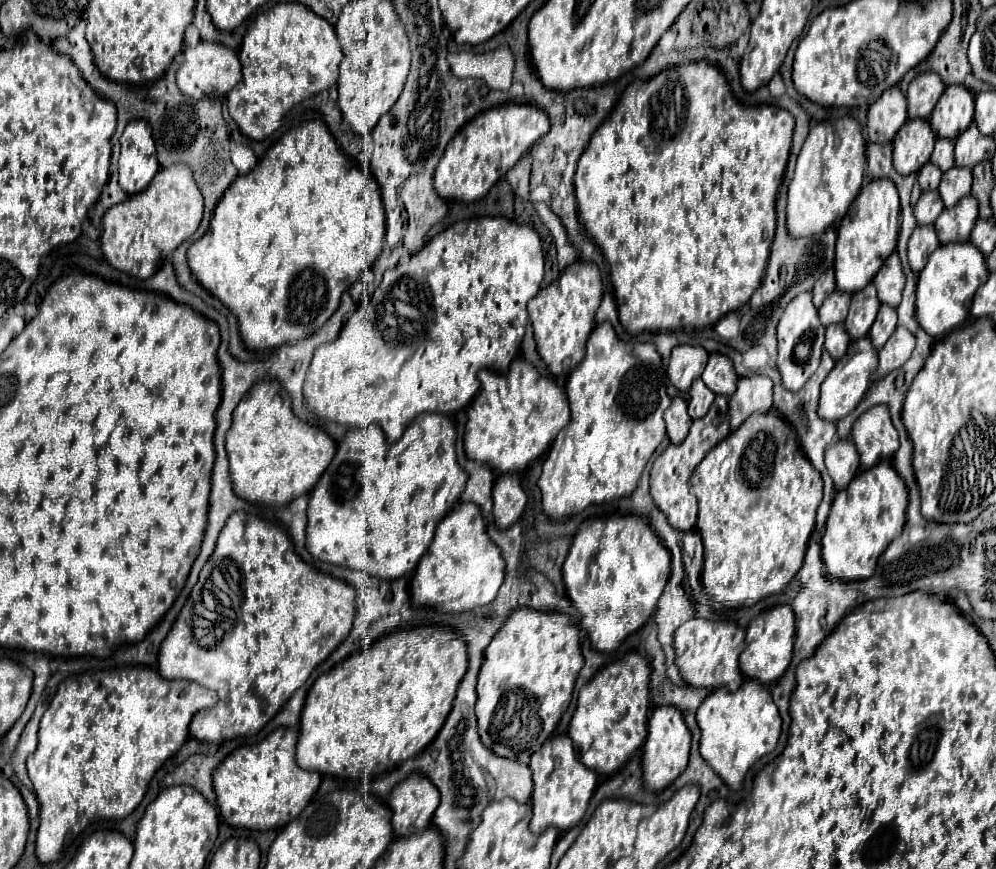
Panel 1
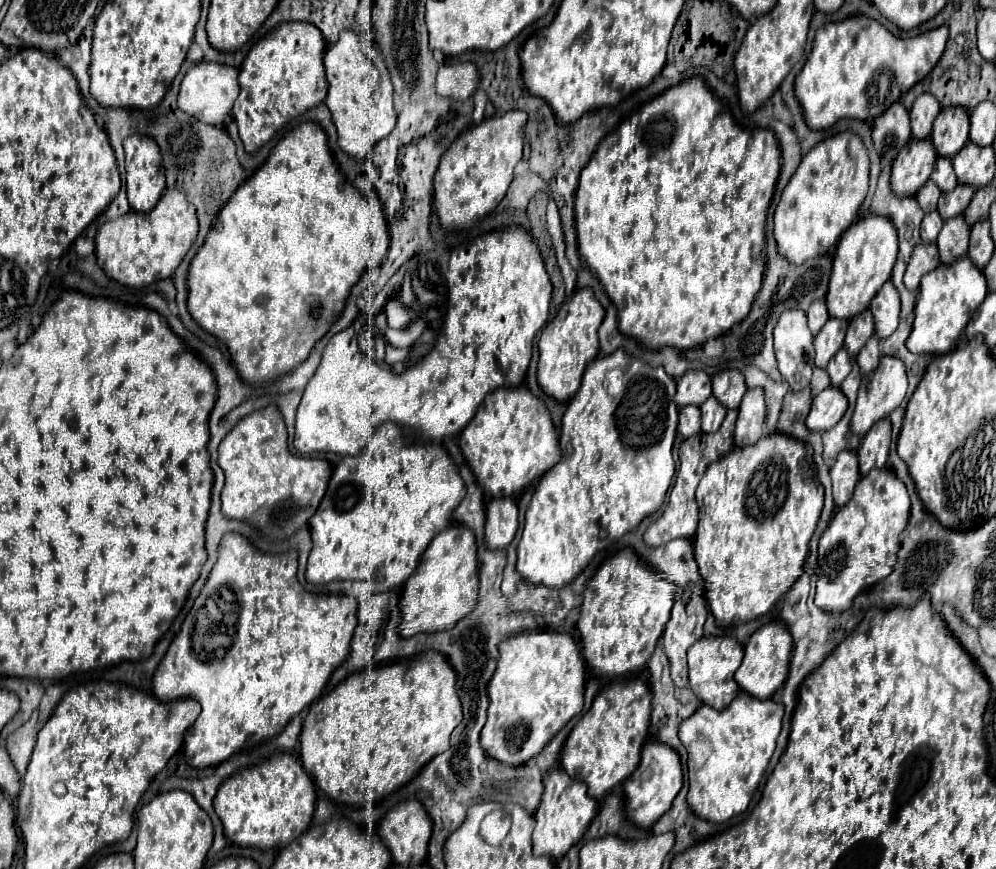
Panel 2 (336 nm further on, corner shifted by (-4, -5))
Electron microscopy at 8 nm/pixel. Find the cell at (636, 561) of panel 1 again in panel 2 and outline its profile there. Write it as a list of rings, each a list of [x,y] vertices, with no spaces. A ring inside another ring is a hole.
[[[630,548],[606,560],[586,584],[578,620],[582,656],[592,672],[598,676],[626,676],[642,670],[670,618],[674,592],[676,586],[638,560]]]

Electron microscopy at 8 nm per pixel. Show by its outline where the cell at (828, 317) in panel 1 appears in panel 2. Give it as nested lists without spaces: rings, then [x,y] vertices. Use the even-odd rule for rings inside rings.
[[[830,318],[826,326],[822,328],[822,334],[814,338],[814,348],[816,348],[816,366],[826,368],[830,358],[844,346],[844,334],[846,334],[848,320],[840,318]]]

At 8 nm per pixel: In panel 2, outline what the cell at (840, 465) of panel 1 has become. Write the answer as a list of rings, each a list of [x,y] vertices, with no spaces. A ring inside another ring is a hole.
[[[844,450],[838,454],[834,466],[830,468],[830,480],[832,480],[834,504],[842,508],[852,498],[854,486],[860,480],[858,456],[854,450]]]

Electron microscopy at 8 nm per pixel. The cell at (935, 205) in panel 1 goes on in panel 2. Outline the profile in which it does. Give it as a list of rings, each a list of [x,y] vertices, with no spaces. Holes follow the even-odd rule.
[[[938,212],[926,214],[924,220],[922,220],[922,228],[920,228],[920,238],[922,238],[922,242],[924,242],[924,244],[936,242],[936,236],[938,236],[942,224],[944,224],[944,220],[940,218]]]

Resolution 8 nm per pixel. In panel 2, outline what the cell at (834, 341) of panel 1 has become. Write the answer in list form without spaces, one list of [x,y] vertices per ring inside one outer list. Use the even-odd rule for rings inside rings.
[[[844,348],[838,350],[838,354],[830,360],[830,364],[826,368],[826,372],[828,372],[830,380],[832,380],[832,386],[840,386],[844,382],[844,378],[850,374],[850,370],[852,370],[852,360],[846,354]]]

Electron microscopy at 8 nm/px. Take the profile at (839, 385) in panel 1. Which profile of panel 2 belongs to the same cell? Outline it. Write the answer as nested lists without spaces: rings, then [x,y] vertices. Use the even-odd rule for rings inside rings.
[[[830,386],[822,390],[818,396],[814,396],[810,414],[806,416],[806,426],[812,432],[826,432],[838,424],[846,408],[848,408],[846,396],[840,392],[840,388]]]

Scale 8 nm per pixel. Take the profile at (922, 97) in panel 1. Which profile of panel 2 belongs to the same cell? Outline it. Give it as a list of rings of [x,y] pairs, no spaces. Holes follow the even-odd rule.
[[[922,94],[914,100],[914,106],[910,110],[912,120],[912,136],[914,138],[928,138],[932,132],[932,124],[942,108],[938,106],[938,100],[930,94]]]

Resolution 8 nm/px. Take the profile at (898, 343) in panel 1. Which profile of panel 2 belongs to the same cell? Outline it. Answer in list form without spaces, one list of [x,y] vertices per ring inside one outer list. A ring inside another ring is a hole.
[[[884,356],[880,360],[880,372],[874,372],[874,374],[868,374],[862,382],[864,388],[858,390],[858,402],[856,402],[856,410],[854,410],[854,416],[850,420],[850,430],[856,434],[856,436],[864,436],[870,426],[880,420],[880,418],[888,418],[890,412],[894,408],[900,406],[900,402],[904,400],[906,396],[906,390],[908,390],[908,378],[906,378],[906,368],[904,368],[904,362],[898,362],[898,358],[894,356]]]

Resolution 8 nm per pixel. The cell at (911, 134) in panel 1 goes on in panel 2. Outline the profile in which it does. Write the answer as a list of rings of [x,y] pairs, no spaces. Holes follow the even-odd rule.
[[[910,140],[892,164],[890,186],[898,198],[916,196],[916,192],[926,184],[936,162],[934,146],[930,140]]]

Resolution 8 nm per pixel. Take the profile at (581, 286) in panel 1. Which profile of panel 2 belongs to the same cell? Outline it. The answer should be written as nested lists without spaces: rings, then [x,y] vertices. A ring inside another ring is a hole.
[[[580,288],[574,292],[572,298],[568,298],[556,318],[544,328],[538,340],[540,360],[538,360],[538,384],[544,394],[556,398],[558,402],[568,402],[580,382],[584,368],[598,356],[598,328],[604,320],[604,308],[594,298],[590,288]]]

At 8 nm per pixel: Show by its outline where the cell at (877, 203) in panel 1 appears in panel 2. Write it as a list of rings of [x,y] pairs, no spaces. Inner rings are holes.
[[[870,214],[854,222],[842,234],[836,248],[830,286],[826,294],[826,306],[830,310],[830,316],[850,320],[862,310],[866,310],[870,306],[870,300],[882,288],[882,284],[890,280],[892,266],[896,262],[896,252],[898,252],[898,234],[894,234],[894,224],[890,224],[886,216]]]

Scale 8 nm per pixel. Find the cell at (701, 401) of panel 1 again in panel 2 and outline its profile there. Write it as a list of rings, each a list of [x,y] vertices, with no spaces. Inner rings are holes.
[[[710,396],[700,406],[700,410],[702,410],[702,430],[704,432],[716,432],[722,424],[724,416],[726,416],[726,408],[714,396]]]

